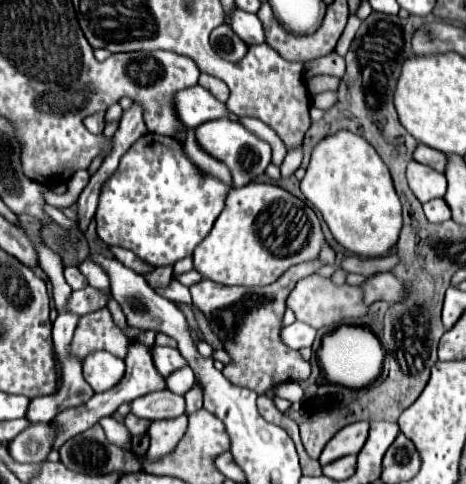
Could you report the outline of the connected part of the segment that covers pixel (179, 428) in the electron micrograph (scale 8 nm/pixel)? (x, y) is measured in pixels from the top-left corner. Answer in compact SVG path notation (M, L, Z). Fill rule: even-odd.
M180 416L176 420L156 420L148 428L150 436L150 448L148 448L148 458L160 458L166 452L170 452L176 442L184 436L184 428L187 428L188 417Z

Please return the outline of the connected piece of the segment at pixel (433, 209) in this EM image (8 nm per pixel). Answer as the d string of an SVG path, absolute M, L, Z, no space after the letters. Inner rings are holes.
M436 198L436 200L430 200L424 204L424 214L430 222L446 222L450 220L450 210L448 210L448 204L442 200L442 198Z

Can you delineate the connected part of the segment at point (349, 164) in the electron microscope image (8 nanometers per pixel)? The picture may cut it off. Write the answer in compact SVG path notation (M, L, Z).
M338 130L322 138L310 156L300 190L320 210L332 236L346 250L374 258L384 256L398 242L402 228L402 204L394 190L390 172L376 150L358 134Z

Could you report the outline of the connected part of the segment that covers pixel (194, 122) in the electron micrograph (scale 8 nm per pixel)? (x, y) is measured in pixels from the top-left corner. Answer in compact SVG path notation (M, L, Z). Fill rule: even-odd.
M192 86L174 94L174 112L176 118L184 122L186 128L196 128L208 120L224 118L228 108L224 102L220 104L220 100L212 98L208 90L200 86Z

